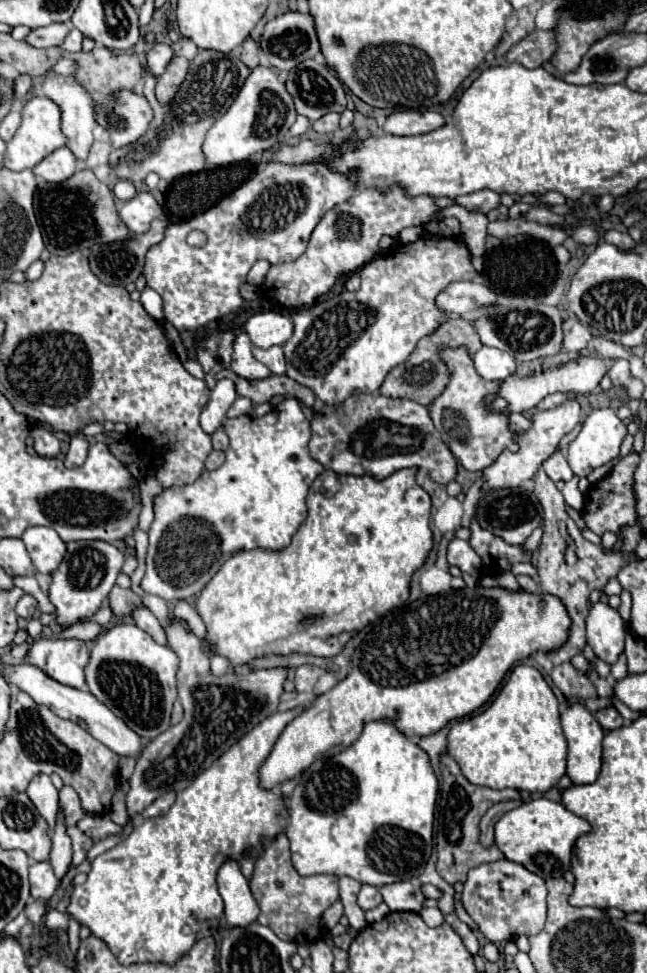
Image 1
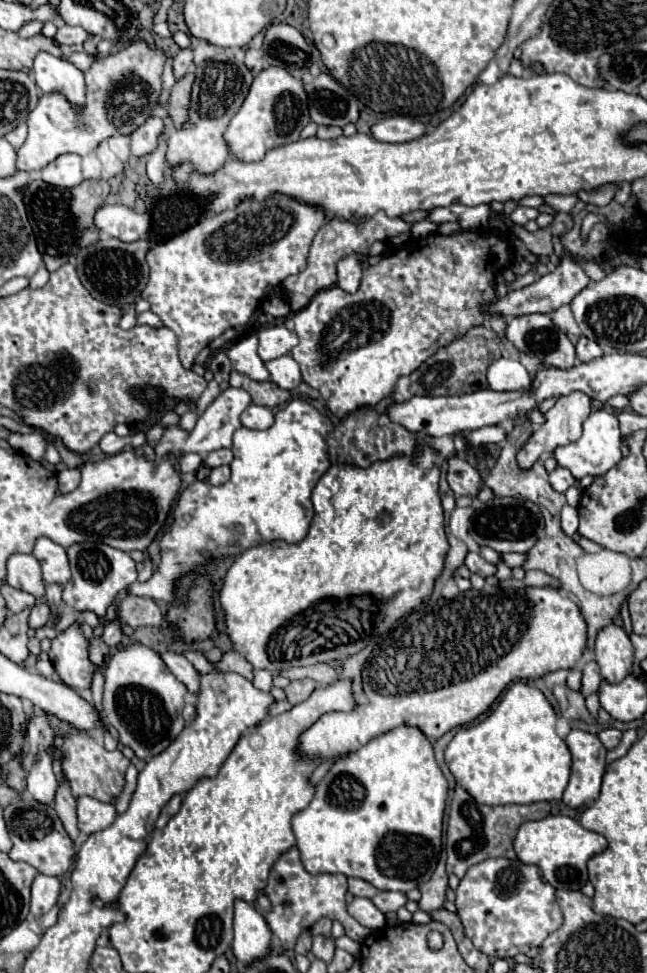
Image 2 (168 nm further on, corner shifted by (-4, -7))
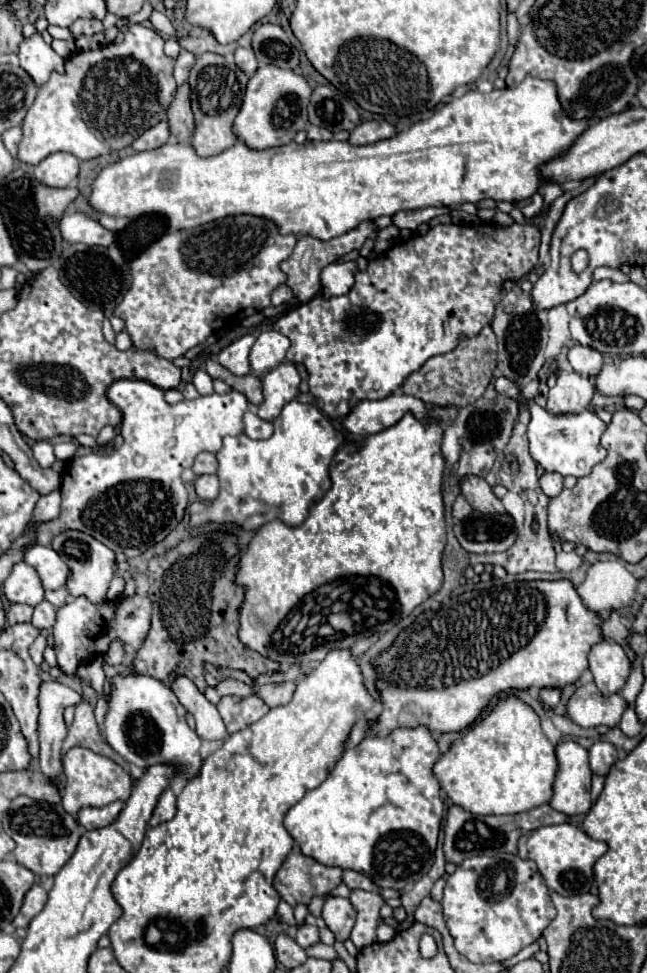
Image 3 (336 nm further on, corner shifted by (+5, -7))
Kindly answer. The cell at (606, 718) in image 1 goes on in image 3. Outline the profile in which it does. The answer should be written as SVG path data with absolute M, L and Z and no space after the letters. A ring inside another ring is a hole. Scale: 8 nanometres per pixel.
M595 741L591 745L591 749L589 749L589 763L591 763L593 773L605 775L615 761L617 761L617 751L615 751L613 743L609 743L609 741Z

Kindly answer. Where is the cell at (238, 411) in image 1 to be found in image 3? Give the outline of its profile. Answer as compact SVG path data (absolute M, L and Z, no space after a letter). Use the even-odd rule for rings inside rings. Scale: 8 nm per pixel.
M245 411L243 425L245 425L245 435L251 437L251 439L267 439L273 433L273 423L261 419L253 411Z

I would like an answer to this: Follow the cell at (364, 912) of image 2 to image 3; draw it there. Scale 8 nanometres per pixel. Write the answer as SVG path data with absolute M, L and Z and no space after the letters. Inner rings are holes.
M329 897L323 905L323 915L321 915L327 923L327 927L335 933L337 941L343 941L349 937L355 919L357 919L357 911L351 905L349 899L345 897Z

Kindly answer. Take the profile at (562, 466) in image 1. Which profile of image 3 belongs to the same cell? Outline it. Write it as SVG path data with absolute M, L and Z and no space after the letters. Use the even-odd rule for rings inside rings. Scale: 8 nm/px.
M545 473L541 479L539 479L539 483L541 483L541 489L543 489L543 493L547 495L547 497L557 497L561 491L563 491L563 477L559 475L559 473Z

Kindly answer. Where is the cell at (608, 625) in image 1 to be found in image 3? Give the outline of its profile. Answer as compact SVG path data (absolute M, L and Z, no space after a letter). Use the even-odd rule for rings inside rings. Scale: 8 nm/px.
M599 641L591 647L589 669L595 677L595 685L601 693L619 693L629 675L629 659L625 649L615 641Z

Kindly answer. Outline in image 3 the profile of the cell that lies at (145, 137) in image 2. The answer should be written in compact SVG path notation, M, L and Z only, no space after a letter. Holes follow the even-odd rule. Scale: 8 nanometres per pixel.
M167 121L157 123L155 127L149 127L145 133L141 133L133 143L131 149L133 151L149 151L149 149L157 149L161 145L165 145L169 141L169 127Z

